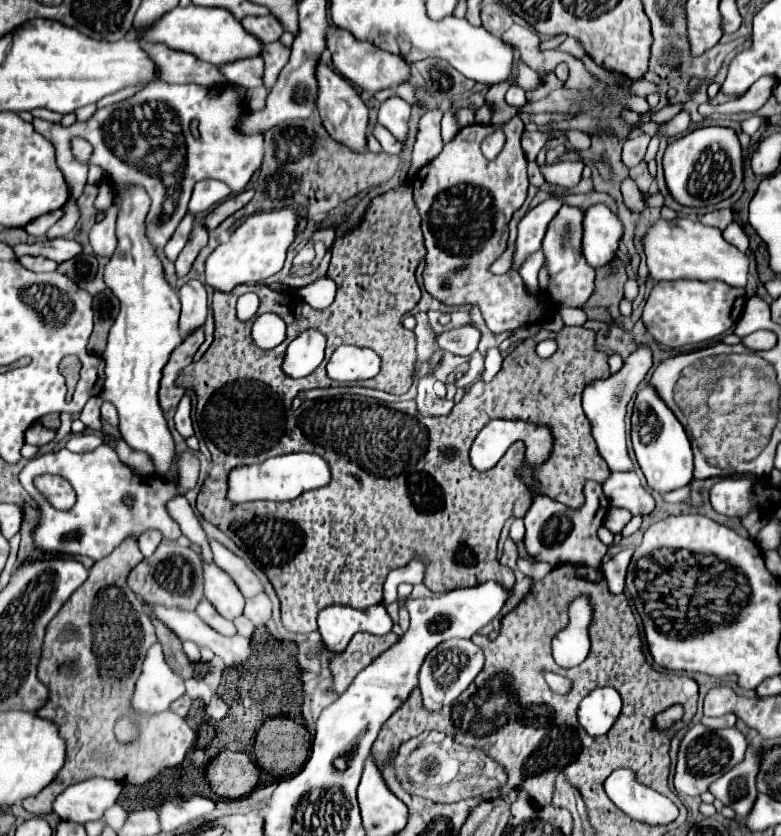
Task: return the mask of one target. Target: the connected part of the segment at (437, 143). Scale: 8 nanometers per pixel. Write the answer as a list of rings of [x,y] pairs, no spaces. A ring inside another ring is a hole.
[[[431,109],[419,119],[419,133],[417,133],[413,153],[411,153],[411,167],[409,167],[411,177],[421,167],[425,167],[425,163],[433,161],[433,157],[437,157],[441,153],[441,149],[443,149],[441,117],[443,117],[443,113],[439,109]]]

